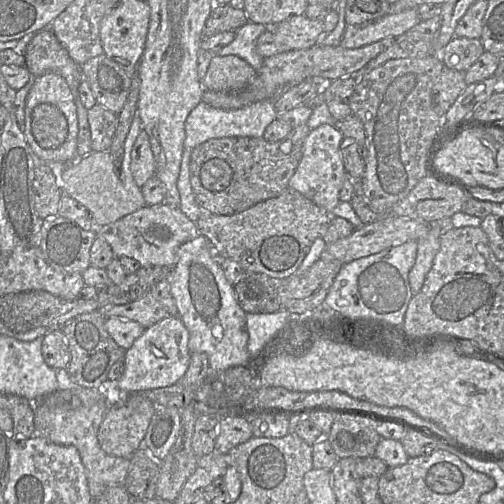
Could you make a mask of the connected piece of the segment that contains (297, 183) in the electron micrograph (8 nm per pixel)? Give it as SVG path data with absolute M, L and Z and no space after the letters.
M322 124L312 129L303 144L302 157L288 182L288 187L310 199L331 213L340 202L339 192L344 180L350 177L340 153L341 131L333 124Z

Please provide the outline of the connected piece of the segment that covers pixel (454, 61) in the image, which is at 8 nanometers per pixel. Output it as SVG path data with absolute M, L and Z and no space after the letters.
M453 37L441 53L435 53L431 56L437 56L449 69L465 72L477 61L484 51L480 38Z

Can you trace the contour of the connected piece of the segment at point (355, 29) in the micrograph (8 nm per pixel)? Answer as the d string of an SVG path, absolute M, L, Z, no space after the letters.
M417 8L362 23L347 25L339 42L343 48L355 49L388 37L398 37L420 22Z

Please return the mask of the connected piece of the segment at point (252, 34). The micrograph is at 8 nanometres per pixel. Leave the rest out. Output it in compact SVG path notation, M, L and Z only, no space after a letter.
M247 21L235 31L235 38L232 42L217 53L214 53L214 55L238 56L248 62L258 72L263 65L264 58L257 52L256 41L262 33L269 29L272 29L272 27Z

